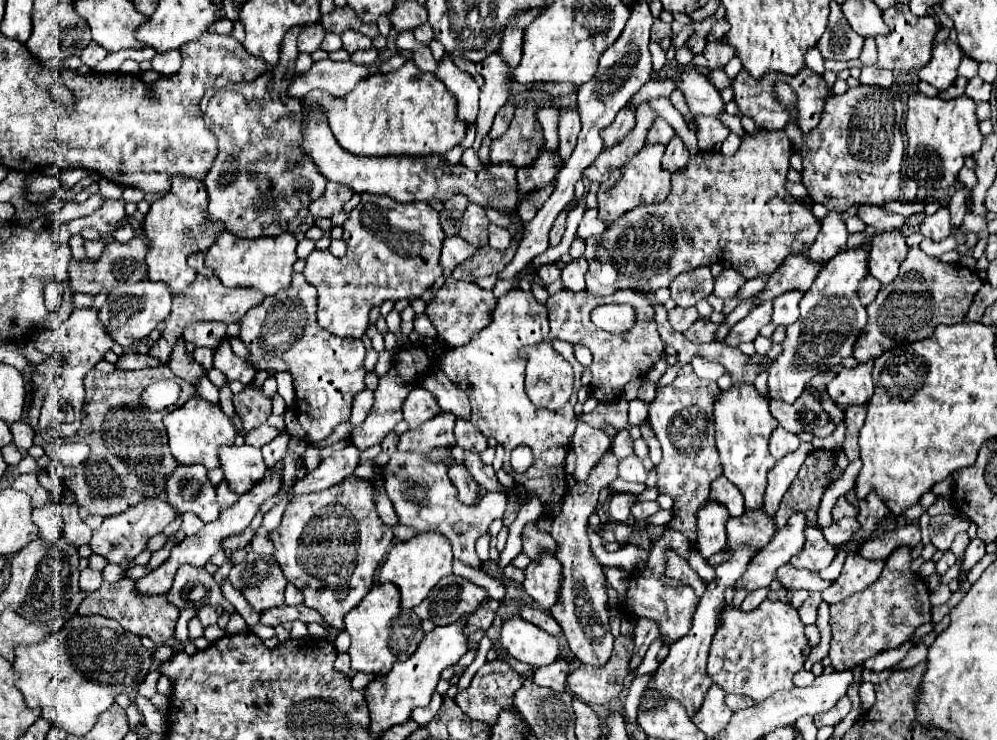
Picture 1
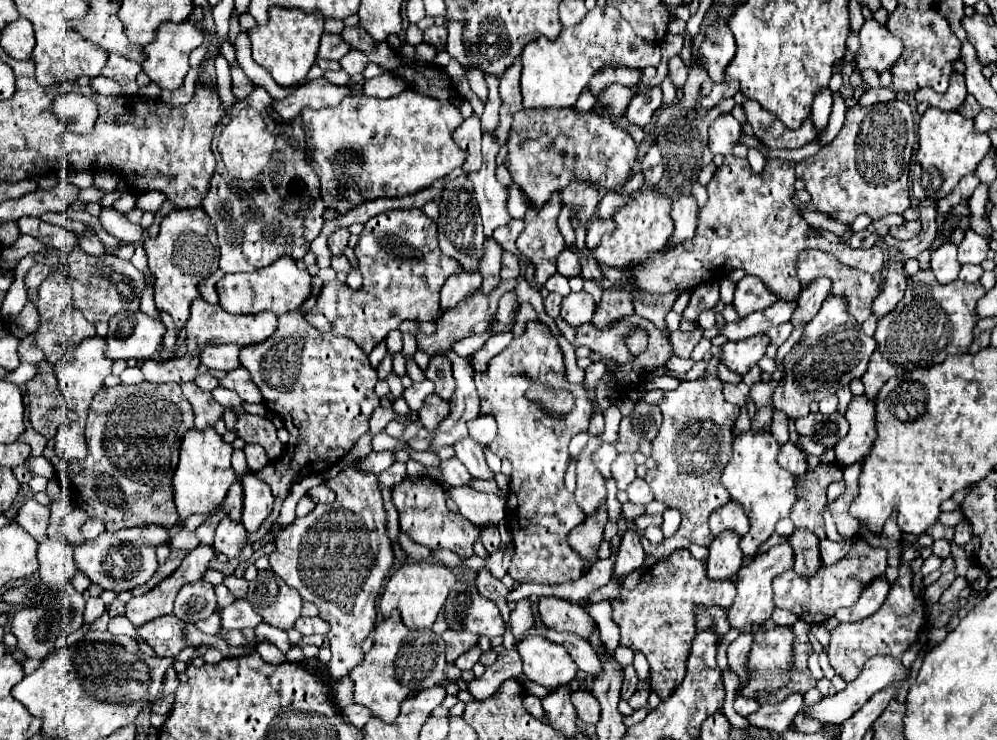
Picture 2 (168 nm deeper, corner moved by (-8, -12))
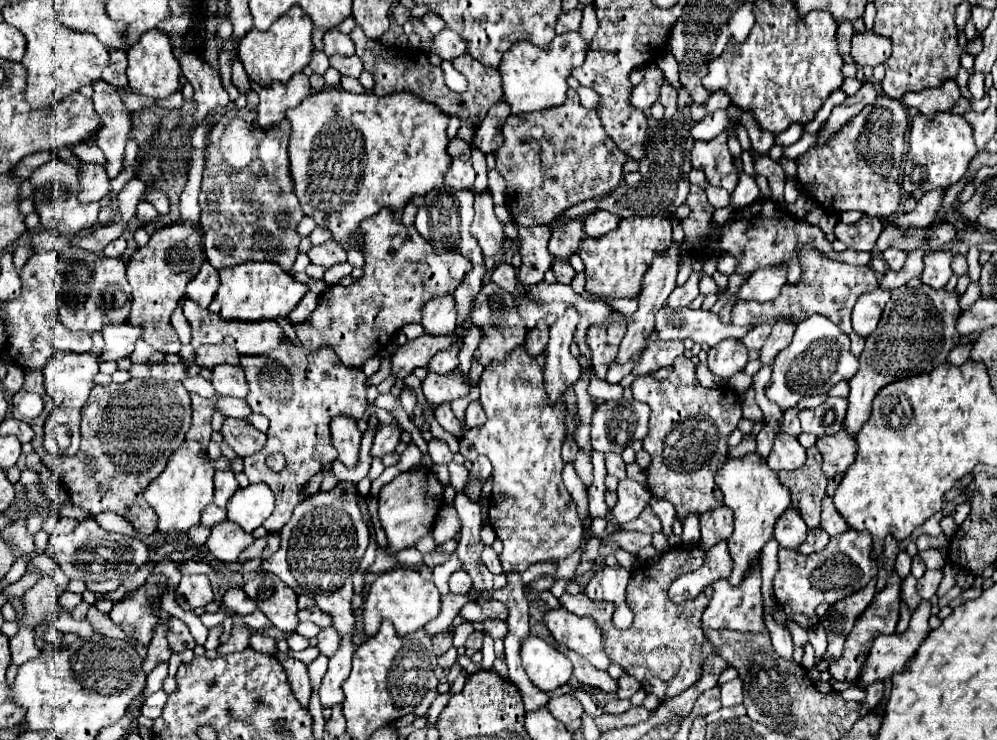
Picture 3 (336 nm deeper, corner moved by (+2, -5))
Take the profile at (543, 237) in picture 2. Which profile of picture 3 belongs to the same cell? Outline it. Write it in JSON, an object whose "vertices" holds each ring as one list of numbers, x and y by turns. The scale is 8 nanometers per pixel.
{"vertices":[[518,226,520,232,520,252,522,252,522,268,520,268,520,282,522,286,534,286,544,280,544,272,552,266,552,256,548,252,550,228,548,226,534,226,524,228]]}

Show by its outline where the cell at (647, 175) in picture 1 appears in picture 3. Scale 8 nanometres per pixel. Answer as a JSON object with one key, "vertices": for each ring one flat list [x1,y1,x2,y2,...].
{"vertices":[[630,216,616,230,602,238,586,238,580,244,580,258,586,264,586,292,602,300,638,298,644,272,654,256,662,256,672,244,672,222,666,216]]}

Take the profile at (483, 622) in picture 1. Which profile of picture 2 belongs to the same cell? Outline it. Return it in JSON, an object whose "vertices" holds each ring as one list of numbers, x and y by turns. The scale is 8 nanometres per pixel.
{"vertices":[[444,631,442,633,444,645,446,645,446,661,454,663,462,653,474,649,478,645,478,637,470,633,454,633,454,631]]}

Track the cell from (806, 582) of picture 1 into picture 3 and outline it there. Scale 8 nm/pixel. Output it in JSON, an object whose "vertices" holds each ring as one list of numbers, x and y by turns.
{"vertices":[[848,530,844,534,832,536,824,550,814,552,810,556,802,556,790,548,780,548,778,550,780,568,774,576,774,596,778,606,784,608,788,620,796,622,802,628,812,628,816,626,814,610,818,604,822,602,834,604,836,600,842,600,852,592,864,588,878,573,877,560,868,556,872,544,868,532]]}

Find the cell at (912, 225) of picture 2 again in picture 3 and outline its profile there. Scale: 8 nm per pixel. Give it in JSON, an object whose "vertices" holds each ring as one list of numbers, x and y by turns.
{"vertices":[[936,188,932,192,926,192,920,200,918,200,918,206,914,212,910,214,902,214,894,220,896,226,902,226,902,228,912,228,912,226,918,226,918,228,924,228,924,226,930,226,934,220,936,220,936,214,940,210,940,204,942,204,942,198,944,198,944,190]]}

